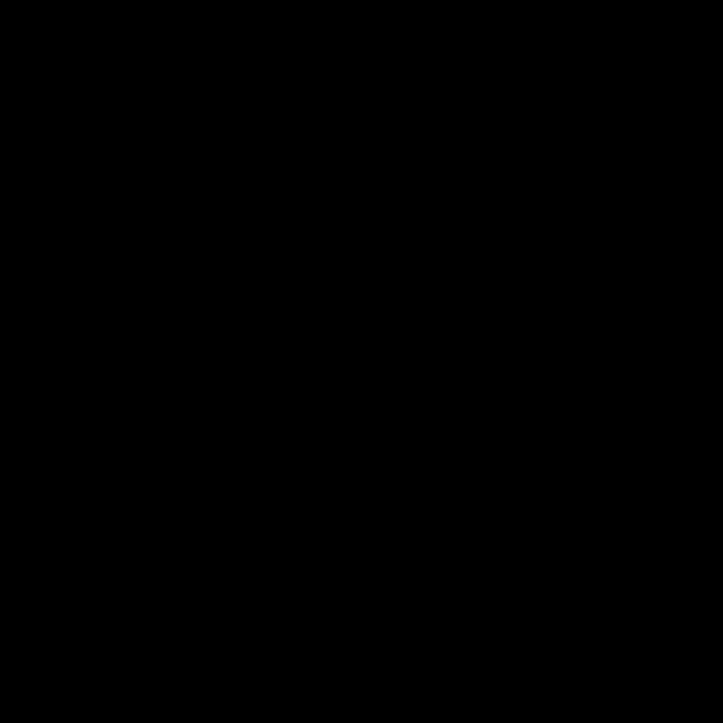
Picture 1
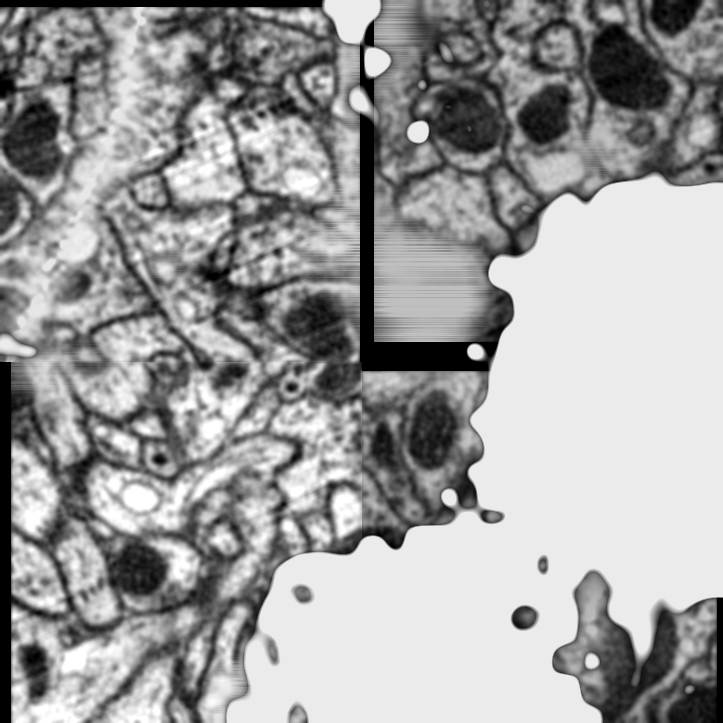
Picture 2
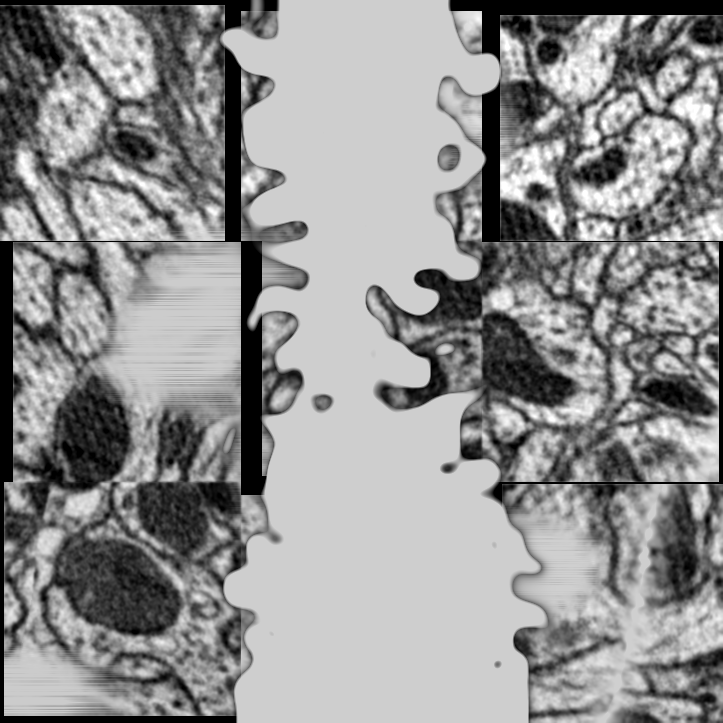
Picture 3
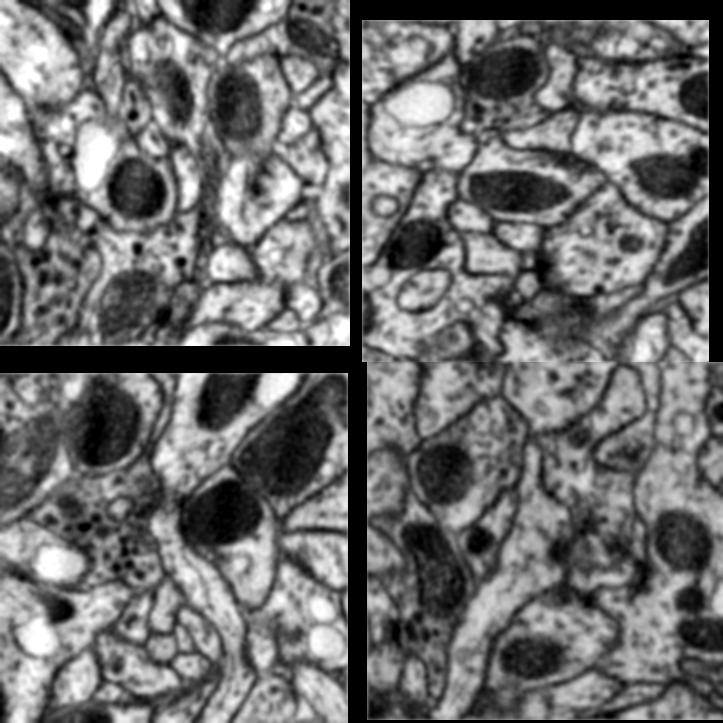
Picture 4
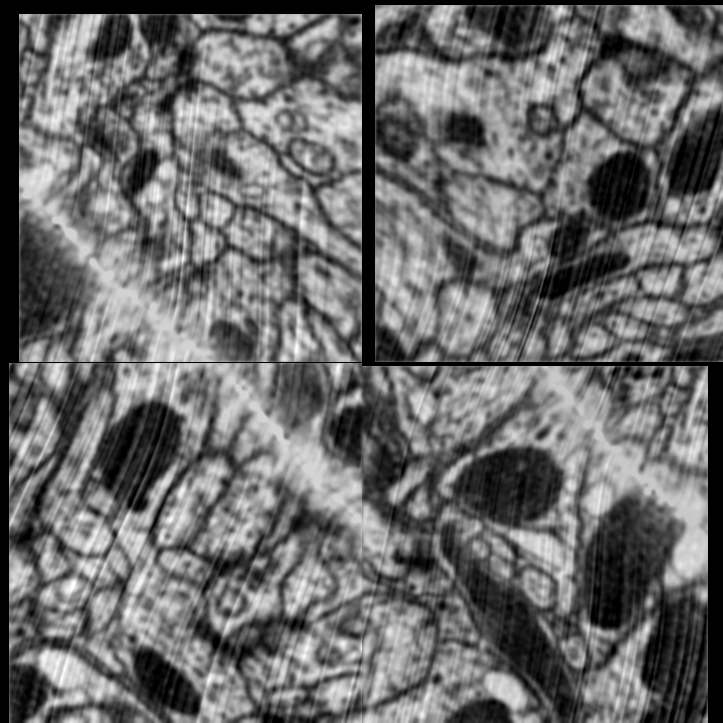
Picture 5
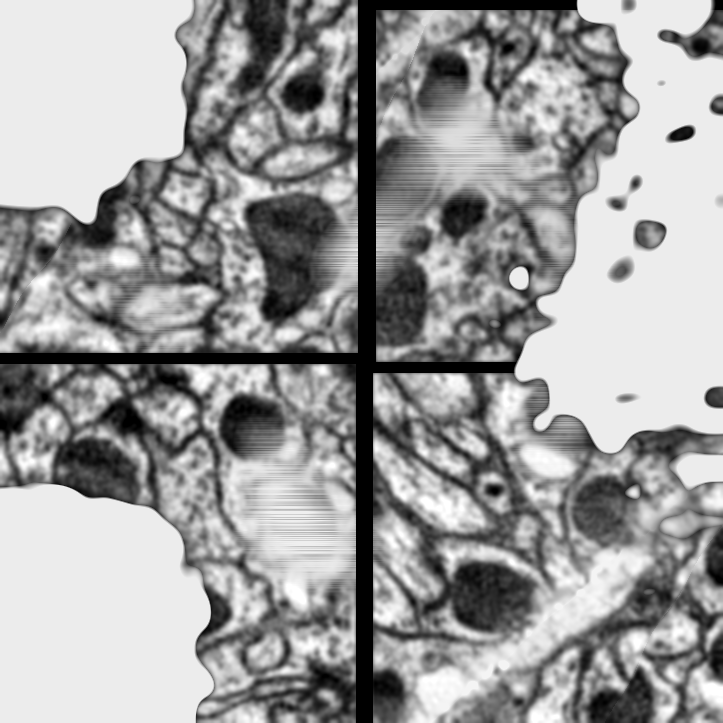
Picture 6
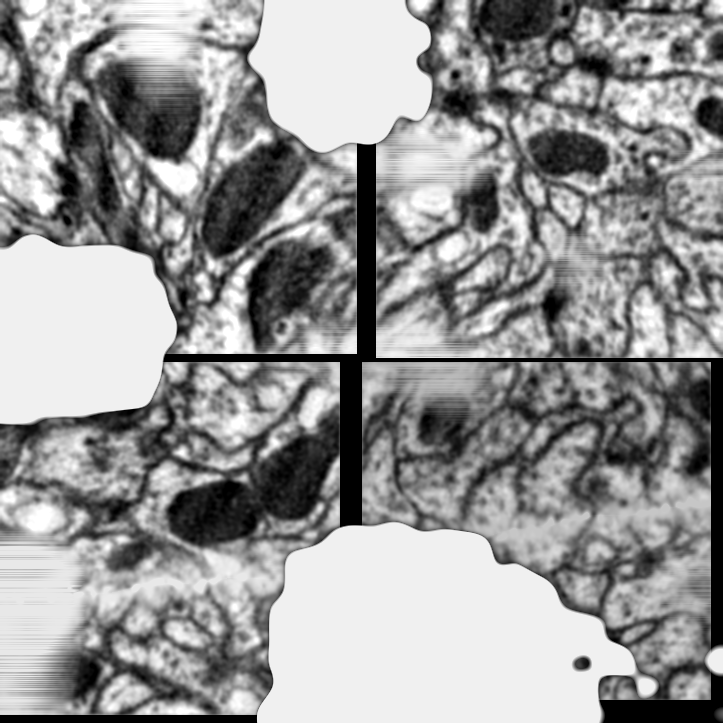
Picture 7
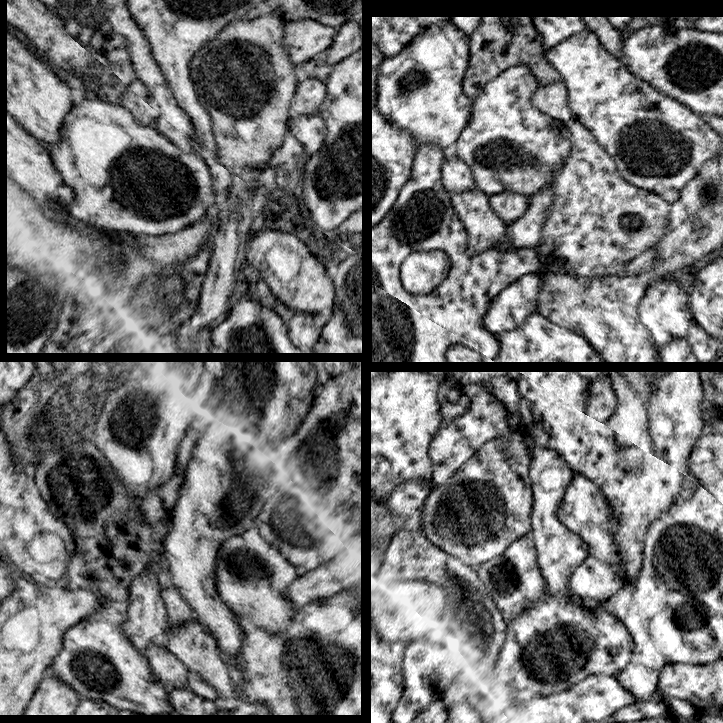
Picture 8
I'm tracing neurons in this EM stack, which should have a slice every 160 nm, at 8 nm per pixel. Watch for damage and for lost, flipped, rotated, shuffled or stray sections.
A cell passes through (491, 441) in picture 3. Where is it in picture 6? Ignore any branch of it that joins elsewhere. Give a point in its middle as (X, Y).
(560, 565)

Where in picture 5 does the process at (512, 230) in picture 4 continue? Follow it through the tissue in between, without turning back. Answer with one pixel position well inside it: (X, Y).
(218, 211)

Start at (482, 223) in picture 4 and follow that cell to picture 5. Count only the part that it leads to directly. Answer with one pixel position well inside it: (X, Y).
(187, 199)

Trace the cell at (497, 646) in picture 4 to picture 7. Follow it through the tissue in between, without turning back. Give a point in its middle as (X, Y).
(586, 591)

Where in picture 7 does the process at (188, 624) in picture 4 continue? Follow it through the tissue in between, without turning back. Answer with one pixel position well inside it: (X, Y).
(204, 612)

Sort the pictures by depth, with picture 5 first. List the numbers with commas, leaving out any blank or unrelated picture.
5, 7, 4, 8, 6, 2, 3

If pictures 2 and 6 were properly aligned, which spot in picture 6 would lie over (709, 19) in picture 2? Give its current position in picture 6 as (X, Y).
(332, 387)

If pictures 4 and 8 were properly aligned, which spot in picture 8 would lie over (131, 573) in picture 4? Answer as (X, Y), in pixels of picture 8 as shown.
(141, 586)

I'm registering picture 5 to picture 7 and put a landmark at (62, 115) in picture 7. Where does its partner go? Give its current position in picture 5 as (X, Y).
(432, 512)

